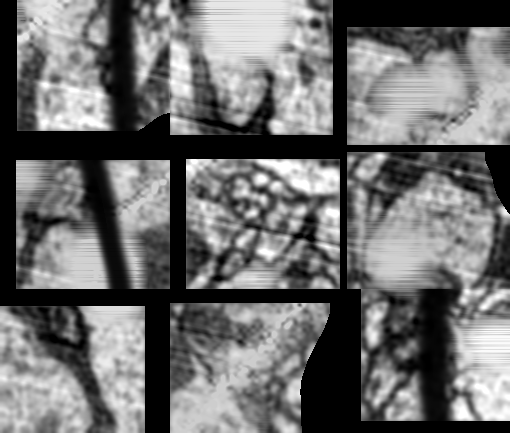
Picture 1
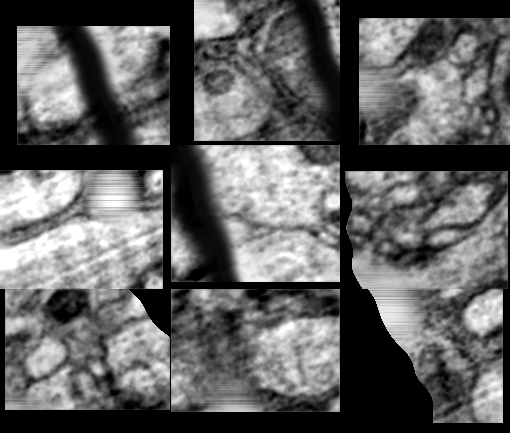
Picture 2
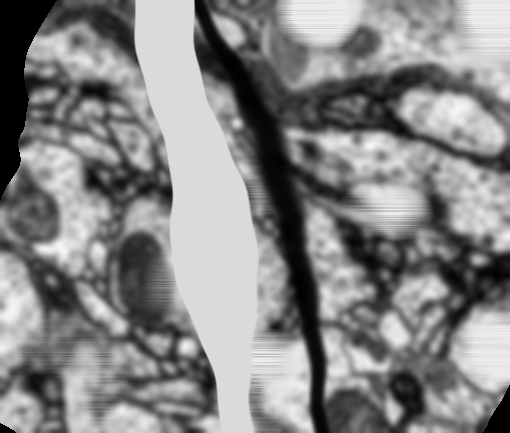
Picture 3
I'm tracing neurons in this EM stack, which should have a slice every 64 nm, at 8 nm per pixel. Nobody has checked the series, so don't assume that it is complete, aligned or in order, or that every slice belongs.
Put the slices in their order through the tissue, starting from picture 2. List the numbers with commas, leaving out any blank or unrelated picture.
2, 3, 1

